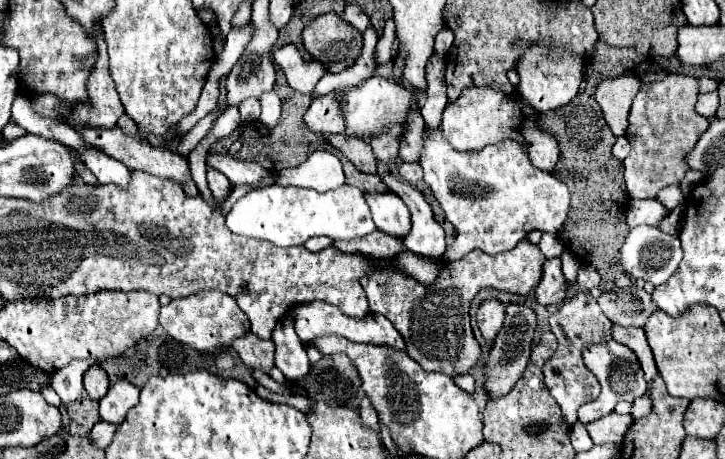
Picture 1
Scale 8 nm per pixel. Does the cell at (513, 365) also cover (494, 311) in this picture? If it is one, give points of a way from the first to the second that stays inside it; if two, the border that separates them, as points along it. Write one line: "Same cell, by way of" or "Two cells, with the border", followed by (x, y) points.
Two cells, with the border (492, 343), (496, 339), (496, 336), (499, 334), (499, 331), (502, 329), (505, 320), (505, 306)

